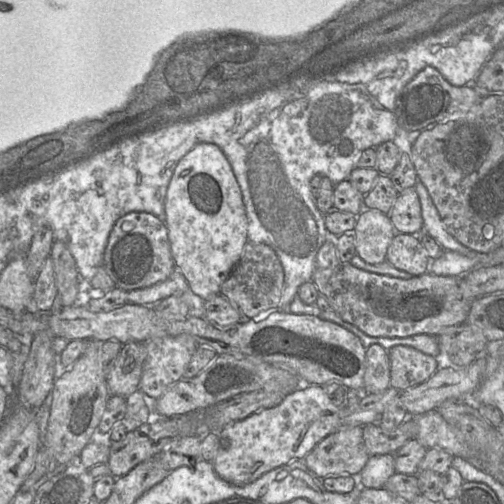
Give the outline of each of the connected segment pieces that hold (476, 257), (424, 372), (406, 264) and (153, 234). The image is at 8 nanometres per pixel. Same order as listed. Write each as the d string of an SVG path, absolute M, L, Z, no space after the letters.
M417 180L414 189L421 204L423 231L438 242L444 250L460 253L474 261L481 261L481 256L486 256L486 253L479 253L463 246L445 230L437 208L420 180Z
M397 345L388 350L390 387L409 389L426 382L441 367L441 359Z
M396 233L388 247L386 260L395 268L420 276L428 272L431 259L418 235Z
M130 212L119 218L110 232L102 267L116 288L126 292L165 281L175 268L165 223L146 212Z

